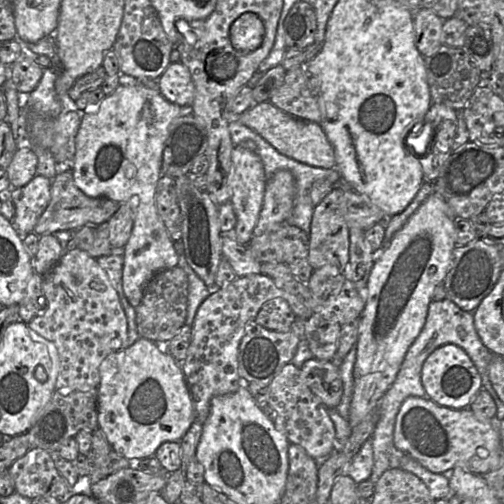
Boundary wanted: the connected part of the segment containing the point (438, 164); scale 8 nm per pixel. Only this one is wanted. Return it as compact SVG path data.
M432 103L424 117L424 123L413 136L413 149L423 170L424 181L433 183L452 153L457 130L458 112L443 104Z

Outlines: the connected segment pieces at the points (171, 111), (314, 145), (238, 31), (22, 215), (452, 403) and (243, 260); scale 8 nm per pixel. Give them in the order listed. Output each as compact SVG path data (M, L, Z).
M120 74L120 84L117 88L110 95L105 96L98 106L84 111L81 117L71 169L75 185L88 197L106 197L118 204L126 203L133 212L132 232L122 250L122 279L124 295L134 308L141 302L146 284L157 272L178 265L174 241L169 236L156 208L155 193L158 180L162 175L163 150L169 127L174 119L190 109L168 101L156 87L150 87L129 75Z
M270 102L255 104L237 119L256 131L280 153L313 167L336 168L334 148L320 124L297 119Z
M254 13L238 17L230 29L231 43L236 50L251 52L257 49L264 37L262 20Z
M36 174L26 185L11 188L15 206L13 224L21 236L31 232L51 199L52 180Z
M445 344L434 350L425 360L421 372L426 397L435 403L452 408L469 408L473 398L482 390L482 379L466 351L455 345Z
M234 232L222 235L222 254L237 277L260 273L261 263L254 257L247 245L238 243Z

